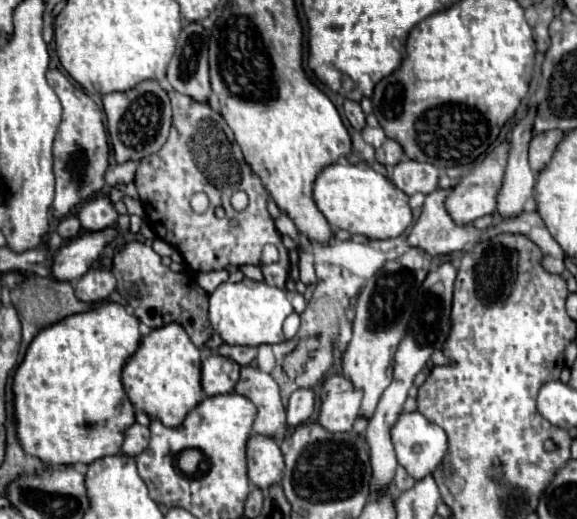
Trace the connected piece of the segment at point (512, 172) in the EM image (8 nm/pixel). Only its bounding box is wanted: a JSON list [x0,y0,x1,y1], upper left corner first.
[496,107,536,219]

